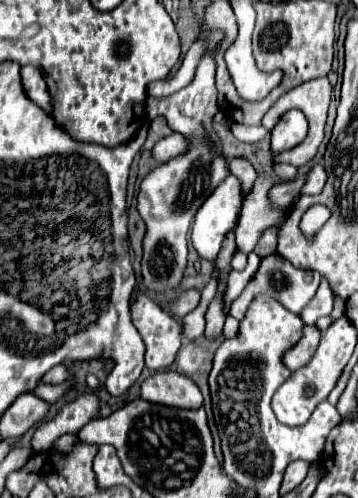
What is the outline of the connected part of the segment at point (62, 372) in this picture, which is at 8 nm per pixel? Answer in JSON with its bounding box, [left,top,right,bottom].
[43,364,69,384]

